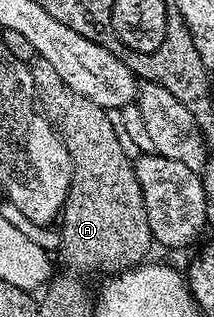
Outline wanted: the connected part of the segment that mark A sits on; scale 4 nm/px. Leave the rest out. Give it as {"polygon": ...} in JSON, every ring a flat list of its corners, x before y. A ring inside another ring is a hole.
{"polygon":[[35,58,29,68,39,108,64,141,68,157,72,157,74,176,66,206,62,208,62,232,58,235,63,265,74,271,105,273,131,271,142,266,147,262,150,246,154,247,156,242,149,227,148,209,135,164,126,156,127,144,115,120,114,123,110,120,111,112,88,101,88,97,80,97,76,89,68,89,64,77,48,61]]}

